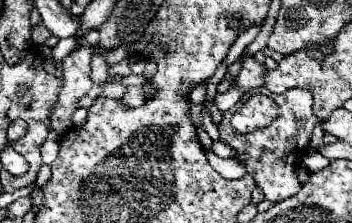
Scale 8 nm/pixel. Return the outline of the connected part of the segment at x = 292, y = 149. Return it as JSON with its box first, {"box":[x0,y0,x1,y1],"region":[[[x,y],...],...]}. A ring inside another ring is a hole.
{"box":[219,90,319,202],"region":[[[287,90],[283,94],[271,94],[271,98],[279,104],[279,118],[275,118],[271,126],[247,136],[239,134],[231,126],[231,116],[235,112],[235,108],[231,108],[223,112],[223,120],[219,122],[219,134],[221,134],[219,140],[229,144],[235,150],[235,158],[255,178],[265,200],[281,202],[285,198],[295,196],[295,192],[301,188],[295,170],[301,164],[301,158],[305,156],[305,152],[309,150],[311,132],[319,122],[319,118],[313,114],[313,108],[311,108],[313,98],[305,90]]]}

